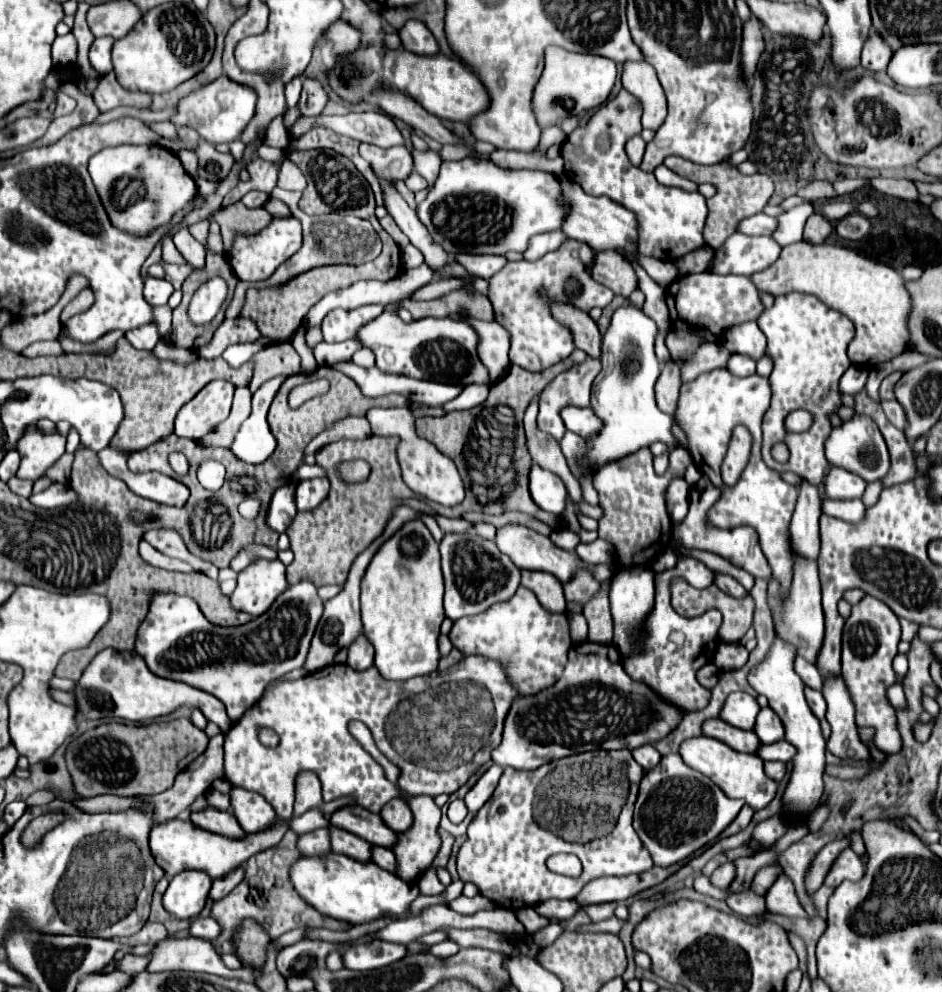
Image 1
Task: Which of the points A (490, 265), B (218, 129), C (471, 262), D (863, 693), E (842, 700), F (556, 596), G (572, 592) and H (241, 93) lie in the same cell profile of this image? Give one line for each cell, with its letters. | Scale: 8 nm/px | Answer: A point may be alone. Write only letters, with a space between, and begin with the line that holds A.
A C
B H
D
E
F
G

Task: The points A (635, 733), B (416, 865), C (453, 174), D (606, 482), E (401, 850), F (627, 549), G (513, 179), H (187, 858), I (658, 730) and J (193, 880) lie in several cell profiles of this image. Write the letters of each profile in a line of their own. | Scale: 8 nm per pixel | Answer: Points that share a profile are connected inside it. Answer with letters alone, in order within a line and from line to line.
A I
B E
C G
D F
H
J

